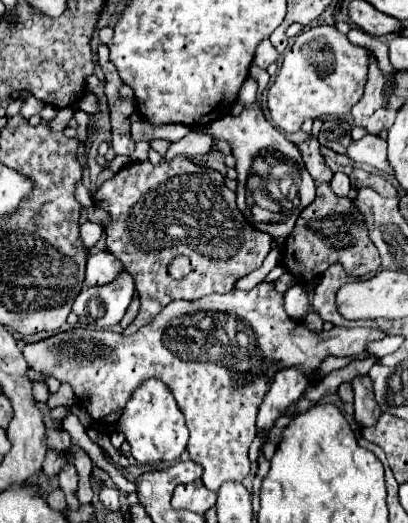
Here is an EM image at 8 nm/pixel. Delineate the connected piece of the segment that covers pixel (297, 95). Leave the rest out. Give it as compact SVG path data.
M319 24L305 28L285 52L283 64L269 88L269 114L273 126L299 132L307 118L347 114L363 96L367 80L367 50L349 42L335 26Z

